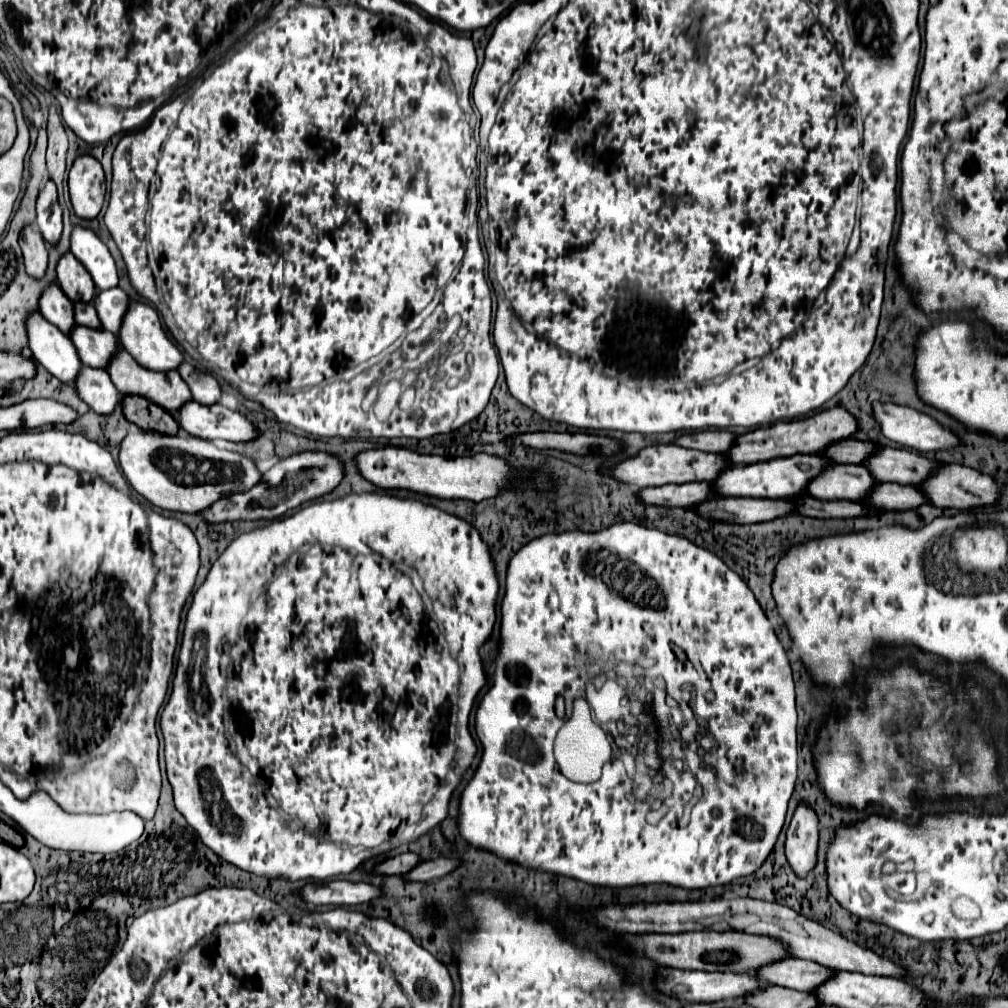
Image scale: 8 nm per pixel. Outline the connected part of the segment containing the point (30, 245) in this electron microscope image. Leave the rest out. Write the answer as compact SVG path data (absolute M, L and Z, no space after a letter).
M35 228L25 230L25 234L21 236L21 250L23 250L27 274L35 280L43 278L47 270L47 246L41 234L35 232Z

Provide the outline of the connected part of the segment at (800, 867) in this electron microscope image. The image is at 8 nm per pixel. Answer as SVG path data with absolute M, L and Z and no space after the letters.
M799 804L785 840L785 856L797 878L805 878L817 864L817 816L807 804Z

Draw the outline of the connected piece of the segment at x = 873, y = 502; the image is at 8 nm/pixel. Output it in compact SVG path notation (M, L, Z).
M877 484L865 504L881 510L913 510L929 500L919 488L903 484Z

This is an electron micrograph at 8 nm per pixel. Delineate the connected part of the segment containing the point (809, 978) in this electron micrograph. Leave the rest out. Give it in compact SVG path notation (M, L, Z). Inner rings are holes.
M789 958L789 962L777 962L777 966L769 966L769 970L761 970L761 974L757 976L765 978L769 984L775 986L811 992L817 990L829 978L833 978L835 970L811 960Z

